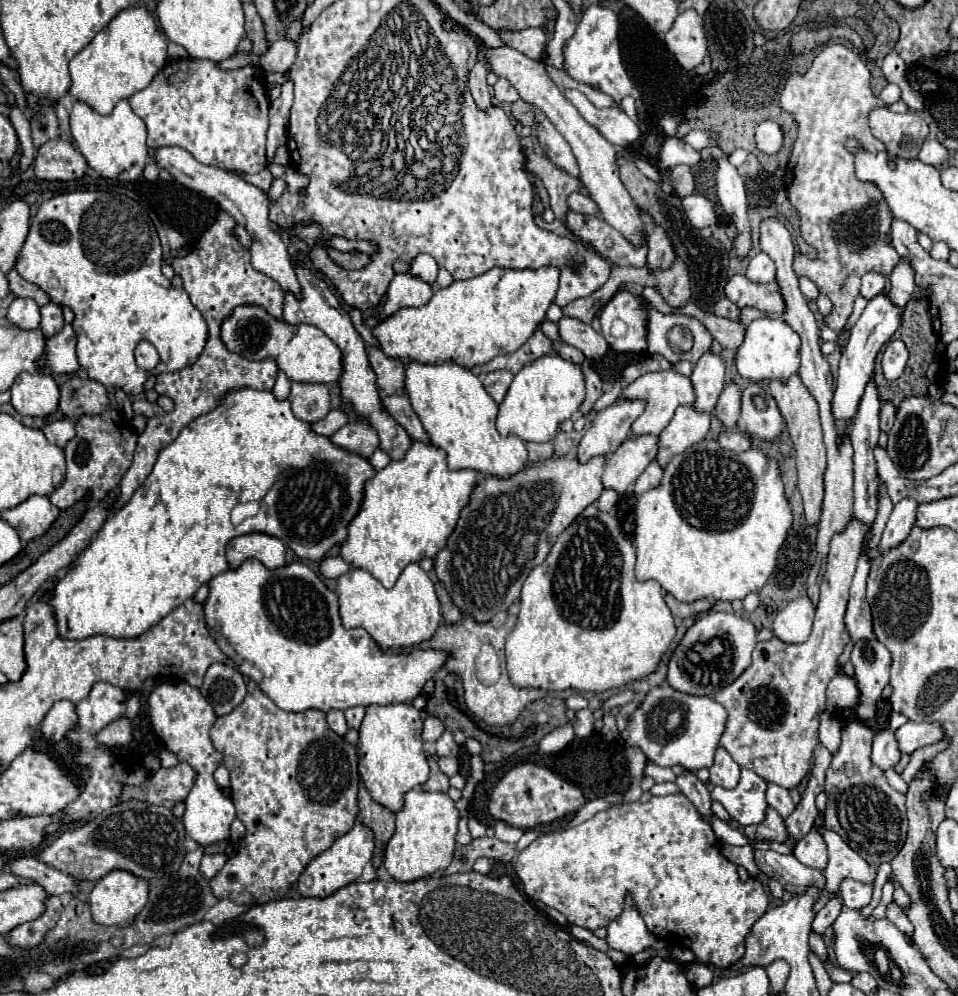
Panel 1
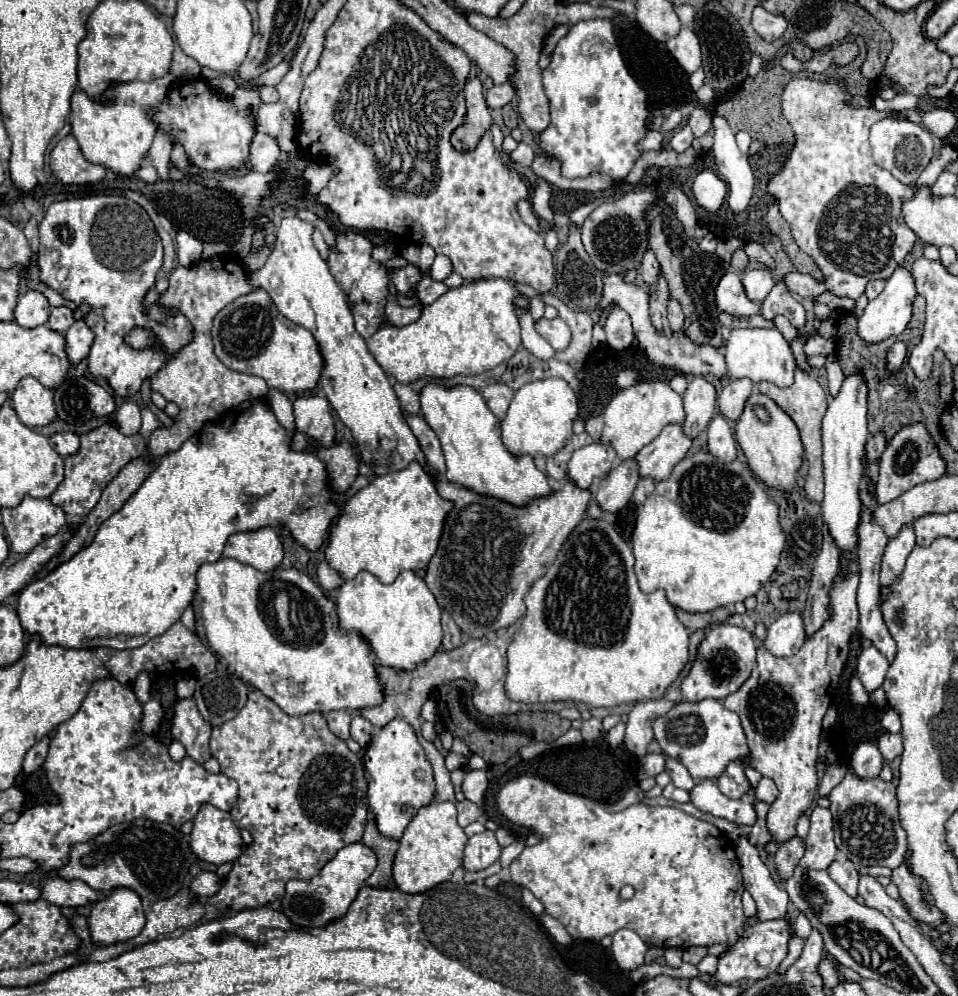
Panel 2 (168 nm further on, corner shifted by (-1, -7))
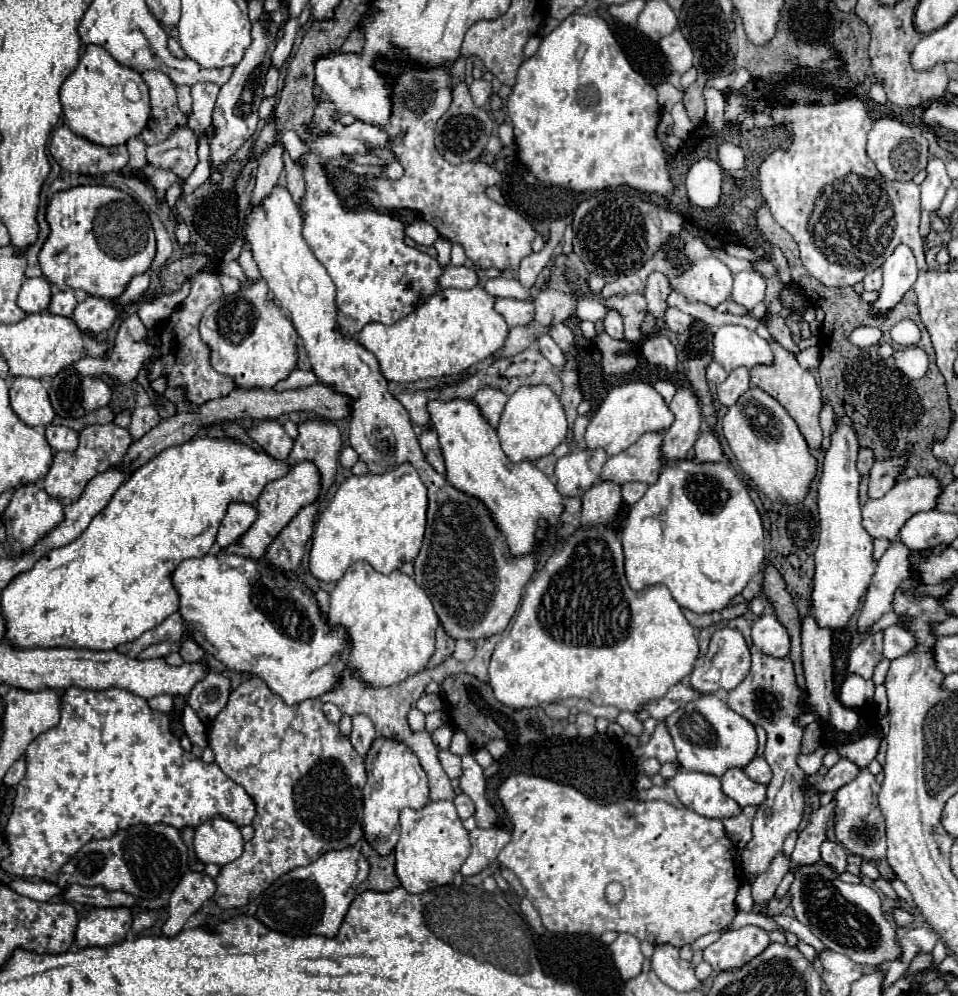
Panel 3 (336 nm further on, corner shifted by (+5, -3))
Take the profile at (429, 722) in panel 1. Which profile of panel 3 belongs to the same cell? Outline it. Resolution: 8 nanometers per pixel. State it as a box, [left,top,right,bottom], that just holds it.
[408,708,424,730]

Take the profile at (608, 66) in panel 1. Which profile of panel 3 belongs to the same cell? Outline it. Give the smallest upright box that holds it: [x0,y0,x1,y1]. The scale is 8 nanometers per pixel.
[508,14,674,198]

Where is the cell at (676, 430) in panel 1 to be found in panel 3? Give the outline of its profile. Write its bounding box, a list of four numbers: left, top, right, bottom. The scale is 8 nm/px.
[602,432,662,484]

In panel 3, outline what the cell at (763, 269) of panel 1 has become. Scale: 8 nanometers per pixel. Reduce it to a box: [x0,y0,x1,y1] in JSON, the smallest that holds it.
[732,272,766,308]

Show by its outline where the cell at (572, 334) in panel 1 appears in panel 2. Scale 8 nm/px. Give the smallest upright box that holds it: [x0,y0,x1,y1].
[536,318,570,350]

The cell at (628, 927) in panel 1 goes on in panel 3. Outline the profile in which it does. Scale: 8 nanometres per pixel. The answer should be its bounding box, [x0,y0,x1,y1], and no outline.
[612,934,644,980]

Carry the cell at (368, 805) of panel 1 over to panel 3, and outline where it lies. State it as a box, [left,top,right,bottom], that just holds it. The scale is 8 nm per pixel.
[358,838,400,892]

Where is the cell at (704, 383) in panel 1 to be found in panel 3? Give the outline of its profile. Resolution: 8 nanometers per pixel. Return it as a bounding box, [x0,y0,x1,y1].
[662,388,702,466]

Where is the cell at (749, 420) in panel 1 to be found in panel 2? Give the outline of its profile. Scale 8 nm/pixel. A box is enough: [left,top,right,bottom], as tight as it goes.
[734,390,802,490]

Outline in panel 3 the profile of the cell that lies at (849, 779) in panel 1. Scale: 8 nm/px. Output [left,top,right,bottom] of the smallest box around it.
[834,768,886,860]

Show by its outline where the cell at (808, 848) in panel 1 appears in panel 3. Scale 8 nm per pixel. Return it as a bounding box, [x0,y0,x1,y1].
[792,802,834,864]

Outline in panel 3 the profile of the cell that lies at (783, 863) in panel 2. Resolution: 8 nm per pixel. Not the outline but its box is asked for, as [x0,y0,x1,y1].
[750,854,790,906]

